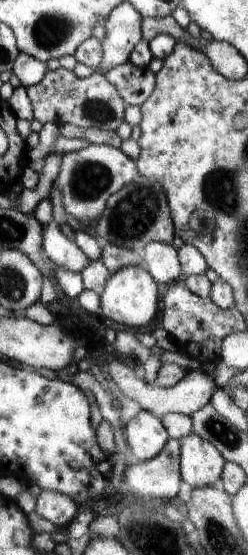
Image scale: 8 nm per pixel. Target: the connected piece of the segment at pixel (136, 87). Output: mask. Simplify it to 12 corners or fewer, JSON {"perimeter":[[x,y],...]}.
{"perimeter":[[130,61],[104,76],[126,105],[144,104],[155,74]]}

